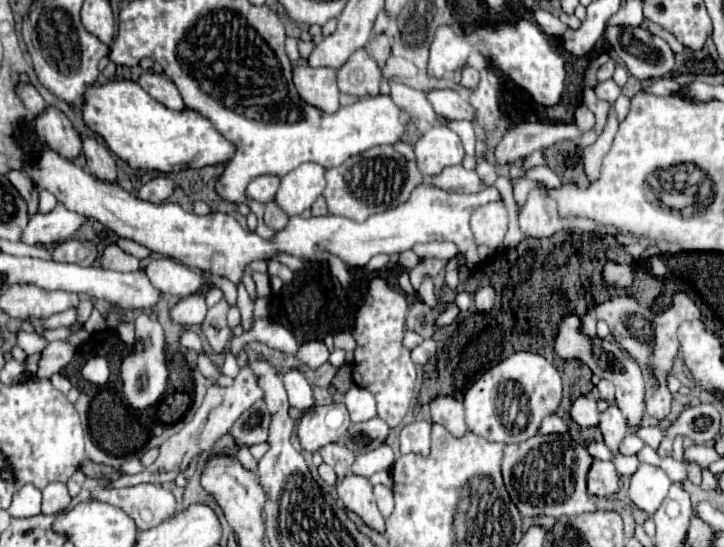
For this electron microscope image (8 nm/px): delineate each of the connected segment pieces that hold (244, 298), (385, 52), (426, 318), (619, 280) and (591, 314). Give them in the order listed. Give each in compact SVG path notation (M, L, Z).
M239 281L237 285L237 307L241 309L241 327L247 331L253 325L251 319L251 309L253 309L253 301L249 297L249 293L245 291L245 285Z
M377 35L371 41L371 53L373 53L377 65L383 69L385 63L387 63L387 59L389 59L389 55L391 55L391 43L389 43L387 35Z
M417 301L411 305L411 309L407 313L407 327L411 331L419 333L423 339L429 339L437 331L435 319L437 319L437 313L429 305L425 305L423 301Z
M609 263L603 269L603 277L607 277L609 285L617 285L617 287L625 287L631 285L633 281L633 269L629 265L617 265L617 263Z
M589 308L585 317L583 318L583 328L590 339L597 337L596 324L597 318L594 308Z

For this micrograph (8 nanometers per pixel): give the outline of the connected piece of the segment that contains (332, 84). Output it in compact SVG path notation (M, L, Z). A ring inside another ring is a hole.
M297 65L293 69L293 81L301 99L323 113L335 113L339 109L339 89L335 69Z

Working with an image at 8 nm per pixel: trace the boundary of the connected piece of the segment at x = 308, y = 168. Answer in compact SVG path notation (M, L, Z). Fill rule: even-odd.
M303 163L297 169L281 177L275 203L283 209L287 217L301 215L311 209L315 199L325 187L325 169L317 163Z

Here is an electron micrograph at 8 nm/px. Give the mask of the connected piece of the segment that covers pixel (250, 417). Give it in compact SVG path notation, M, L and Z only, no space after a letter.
M257 401L251 409L247 409L231 427L231 437L235 439L235 447L251 447L255 443L267 441L271 415L267 411L265 401Z

